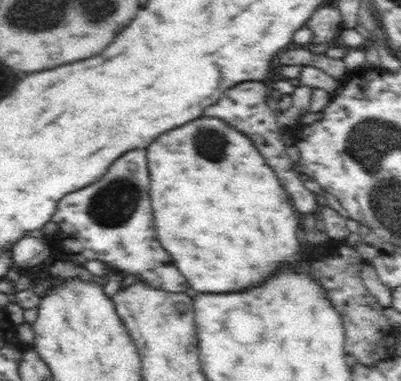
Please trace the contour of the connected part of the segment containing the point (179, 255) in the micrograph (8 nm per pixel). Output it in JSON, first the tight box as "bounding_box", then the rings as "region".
{"bounding_box":[145,115,305,292],"region":[[[200,115],[195,120],[188,121],[188,126],[180,125],[176,129],[164,134],[164,138],[155,138],[145,148],[147,154],[147,167],[150,174],[149,197],[152,208],[154,208],[154,226],[156,226],[157,240],[172,257],[173,264],[184,275],[189,285],[197,292],[232,292],[240,290],[252,282],[262,282],[262,278],[270,278],[278,270],[282,262],[296,262],[300,258],[300,250],[305,247],[305,237],[302,235],[300,214],[296,214],[296,209],[292,206],[287,192],[282,186],[282,181],[274,173],[274,170],[264,159],[264,155],[258,151],[254,141],[244,135],[240,129],[218,117]]]}

